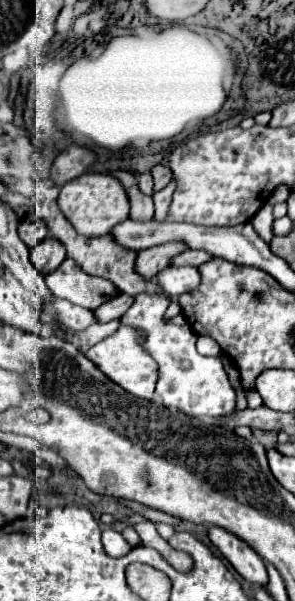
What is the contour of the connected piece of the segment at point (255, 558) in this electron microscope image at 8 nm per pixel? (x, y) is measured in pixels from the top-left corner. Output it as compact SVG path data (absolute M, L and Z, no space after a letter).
M210 527L208 537L246 581L260 583L260 585L268 583L264 559L258 553L254 553L254 549L250 549L248 543L244 543L240 537L228 533L222 527Z

